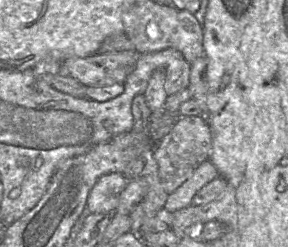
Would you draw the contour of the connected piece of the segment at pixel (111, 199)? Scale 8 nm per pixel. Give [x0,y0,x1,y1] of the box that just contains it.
[86,173,127,213]

